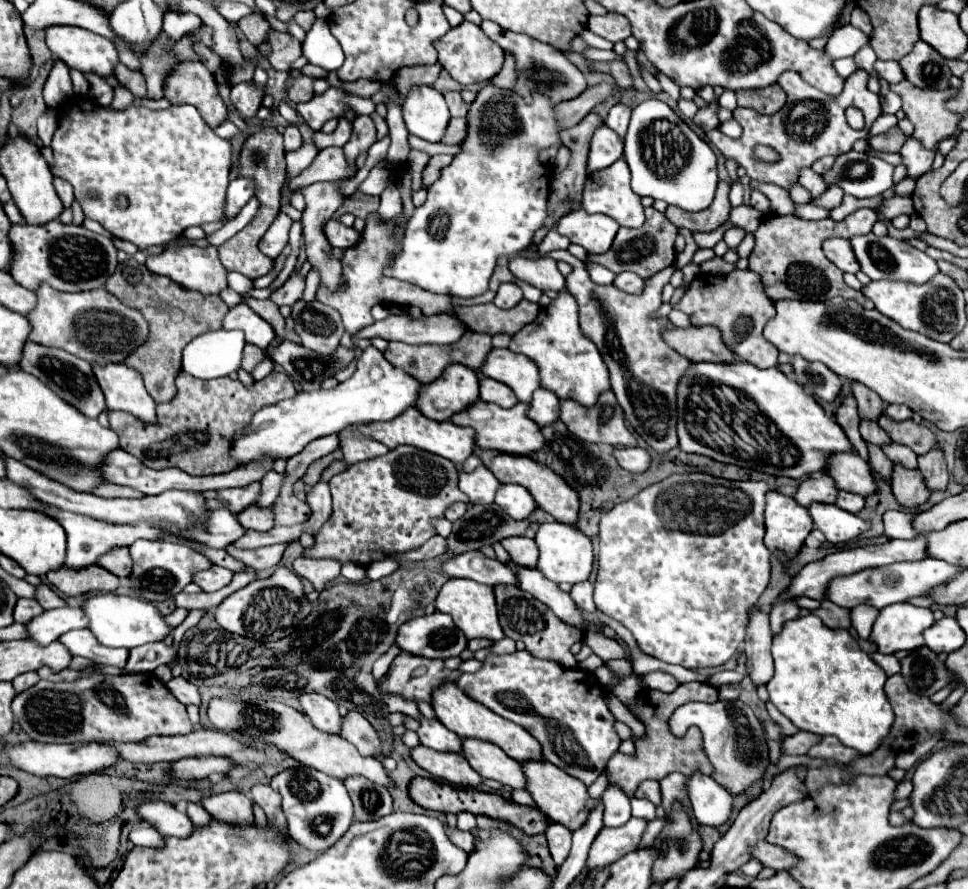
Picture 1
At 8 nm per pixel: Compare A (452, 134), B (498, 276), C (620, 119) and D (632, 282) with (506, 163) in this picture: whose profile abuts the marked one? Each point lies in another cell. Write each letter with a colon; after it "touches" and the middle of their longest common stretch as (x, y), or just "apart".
A: touches (465, 130)
B: touches (493, 270)
C: apart
D: apart

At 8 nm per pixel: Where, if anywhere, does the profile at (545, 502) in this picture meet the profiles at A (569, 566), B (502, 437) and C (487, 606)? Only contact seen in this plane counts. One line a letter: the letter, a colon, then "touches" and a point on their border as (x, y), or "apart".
A: touches (564, 523)
B: touches (503, 452)
C: apart

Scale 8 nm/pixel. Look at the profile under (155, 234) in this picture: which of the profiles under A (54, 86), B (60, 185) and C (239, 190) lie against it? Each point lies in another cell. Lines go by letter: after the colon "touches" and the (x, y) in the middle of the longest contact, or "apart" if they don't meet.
A: touches (65, 103)
B: touches (68, 183)
C: touches (224, 201)

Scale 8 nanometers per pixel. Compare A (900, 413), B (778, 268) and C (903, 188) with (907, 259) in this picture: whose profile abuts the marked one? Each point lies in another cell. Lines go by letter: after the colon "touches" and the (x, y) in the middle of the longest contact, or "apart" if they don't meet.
A: apart
B: touches (859, 234)
C: apart

